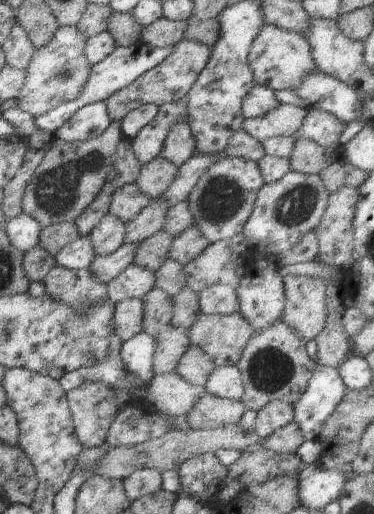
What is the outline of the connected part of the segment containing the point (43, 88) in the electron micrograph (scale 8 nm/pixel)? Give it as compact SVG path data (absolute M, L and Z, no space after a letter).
M60 27L49 44L36 49L25 71L25 84L17 99L18 106L36 118L75 100L91 74L91 65L84 55L85 42L75 27Z

